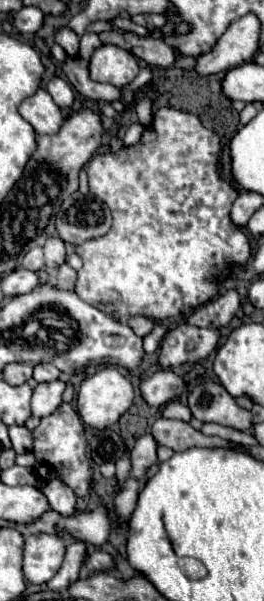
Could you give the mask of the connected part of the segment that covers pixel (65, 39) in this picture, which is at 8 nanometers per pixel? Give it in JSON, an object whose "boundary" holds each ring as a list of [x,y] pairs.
{"boundary":[[[63,27],[63,29],[59,29],[59,31],[57,31],[55,41],[57,41],[57,43],[65,49],[65,53],[67,53],[67,55],[71,55],[71,57],[75,57],[75,55],[79,53],[79,37],[75,35],[75,31],[71,31],[71,29]]]}

